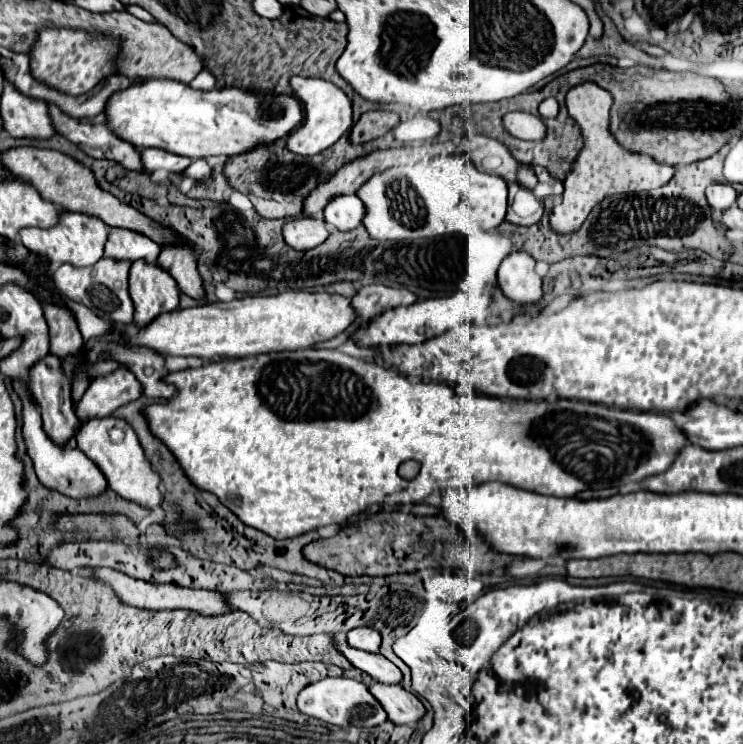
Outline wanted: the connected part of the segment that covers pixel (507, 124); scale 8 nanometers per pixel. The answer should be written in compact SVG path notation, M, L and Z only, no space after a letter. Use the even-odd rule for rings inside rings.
M508 112L502 118L504 128L520 140L544 140L546 126L540 116L528 112Z

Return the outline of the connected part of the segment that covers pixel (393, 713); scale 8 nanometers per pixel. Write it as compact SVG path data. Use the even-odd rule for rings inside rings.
M372 682L368 690L380 702L380 706L384 706L388 720L392 720L394 724L410 724L412 726L426 712L422 702L412 692L406 692L400 684Z

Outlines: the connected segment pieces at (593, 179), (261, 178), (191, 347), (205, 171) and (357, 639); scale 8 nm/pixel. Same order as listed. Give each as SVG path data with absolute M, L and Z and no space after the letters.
M586 82L568 92L566 106L568 106L570 116L582 128L584 148L578 154L572 172L564 180L562 202L558 206L554 206L554 210L550 214L550 224L554 230L560 230L560 232L578 230L582 226L584 218L590 214L590 210L598 202L602 202L606 196L660 188L672 178L672 174L674 174L672 166L656 164L652 158L648 158L644 154L628 154L624 148L618 146L616 138L612 138L610 130L608 130L608 116L610 116L610 106L612 106L610 92L596 86L594 82Z
M392 134L384 136L384 144L352 146L352 144L344 144L344 142L346 140L340 140L340 142L332 144L330 148L326 148L324 152L306 158L306 156L298 156L298 154L290 152L286 148L286 142L280 140L280 142L274 142L272 146L264 146L264 148L248 152L248 154L230 158L224 168L224 174L232 188L236 188L238 192L246 194L252 200L252 204L260 216L264 216L264 218L298 218L304 212L304 198L318 184L326 182L332 174L336 174L344 164L352 162L356 158L362 158L374 150L384 150L386 146L388 148L396 146Z
M288 290L276 296L246 296L232 302L214 302L160 314L152 324L138 330L134 336L128 336L128 342L170 356L212 358L226 354L230 358L244 358L278 350L310 348L312 344L342 334L356 318L358 314L346 296Z
M194 160L184 172L182 172L182 176L186 176L186 178L192 178L194 182L206 182L208 178L210 178L210 174L212 174L212 168L210 168L210 164L206 162L206 160Z
M370 626L352 628L348 632L348 644L352 648L360 648L360 650L368 650L368 652L378 652L378 648L380 648L380 632L370 628Z

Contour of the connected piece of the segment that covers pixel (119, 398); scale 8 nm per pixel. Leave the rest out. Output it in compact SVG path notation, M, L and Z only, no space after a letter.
M124 368L114 370L114 374L98 376L82 400L78 402L78 418L102 418L116 412L120 406L130 404L142 396L142 384L136 376Z

